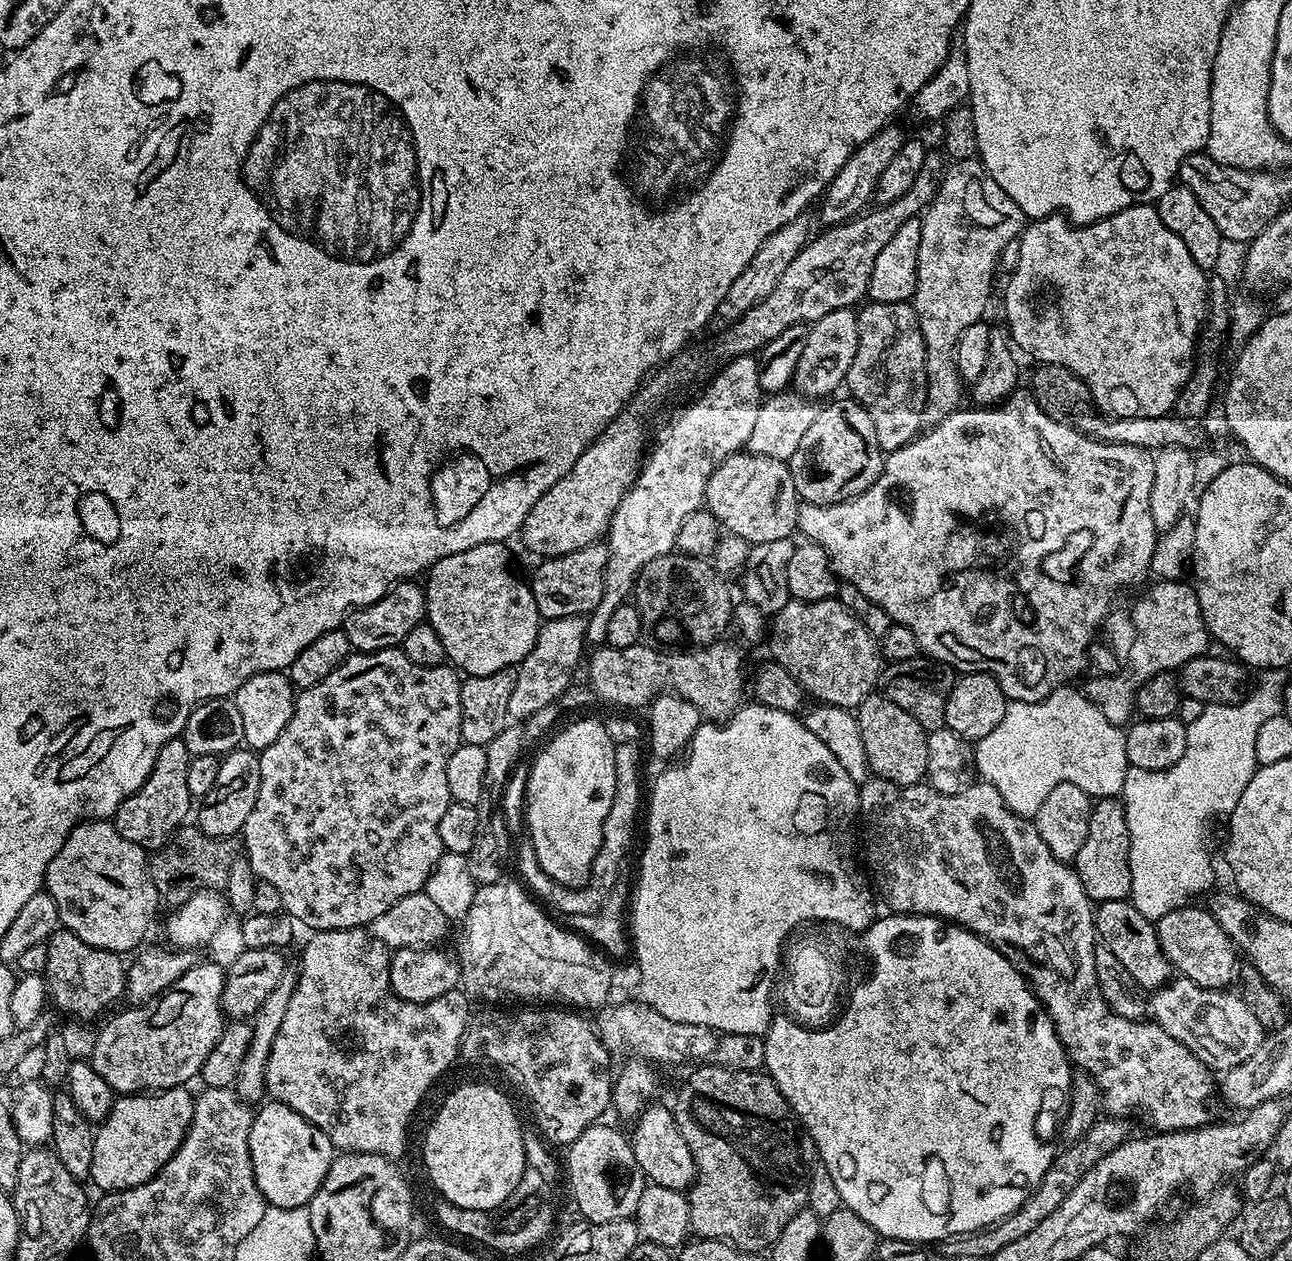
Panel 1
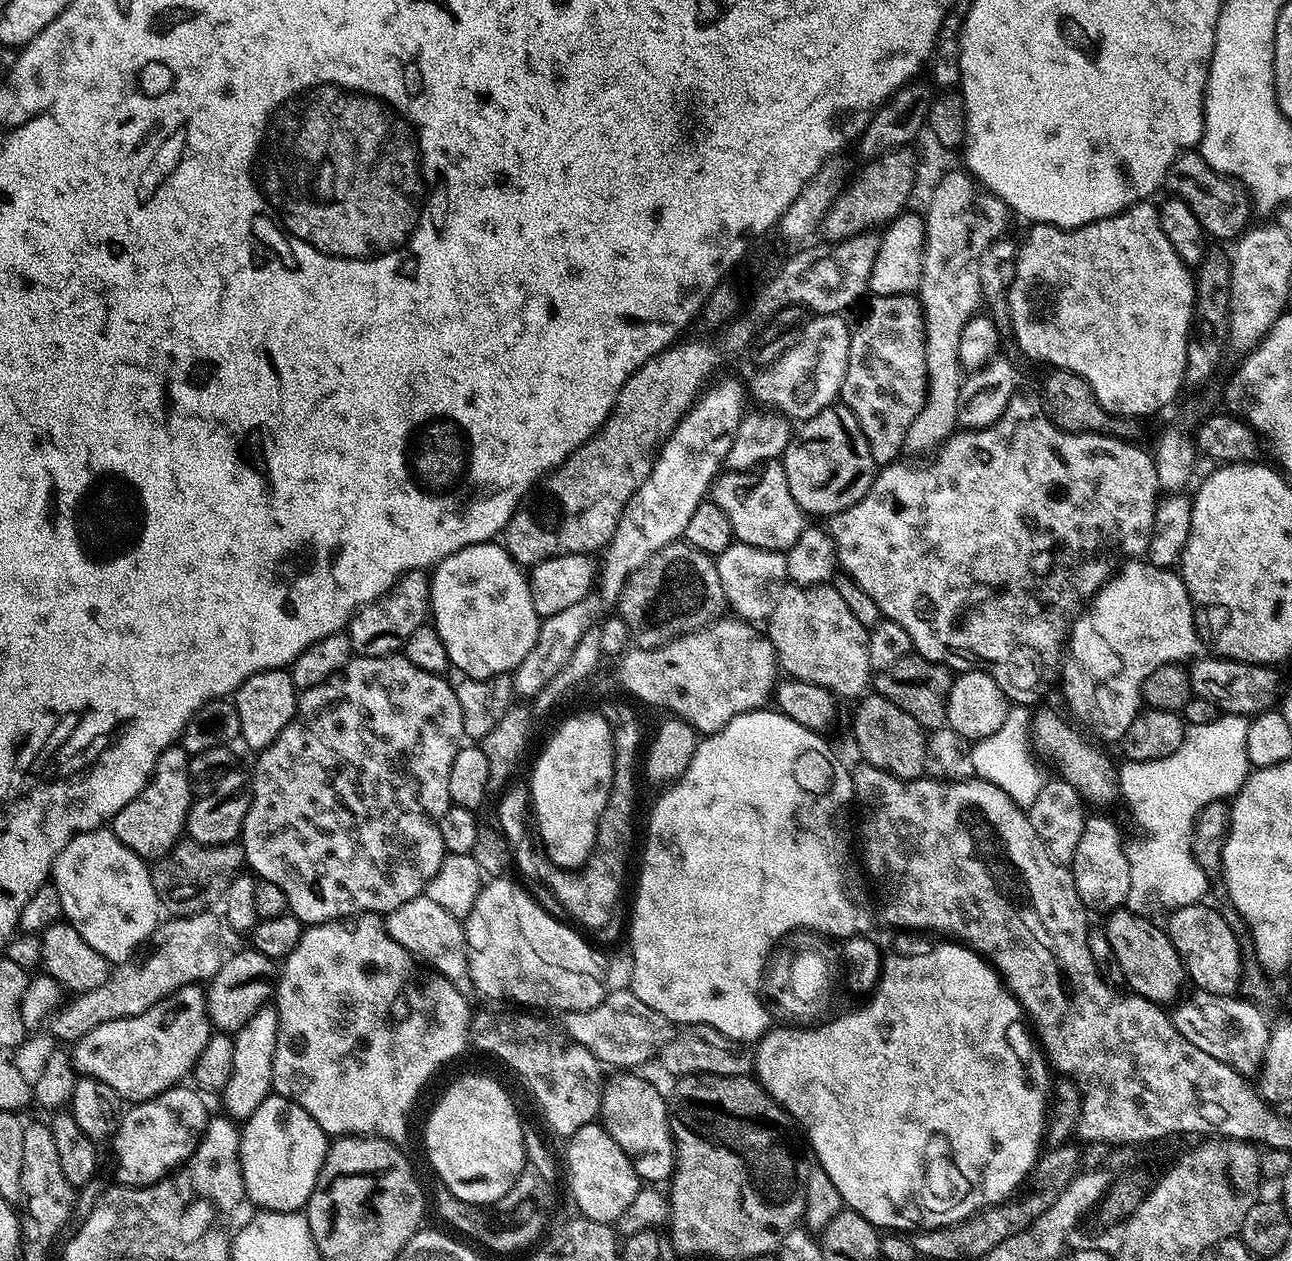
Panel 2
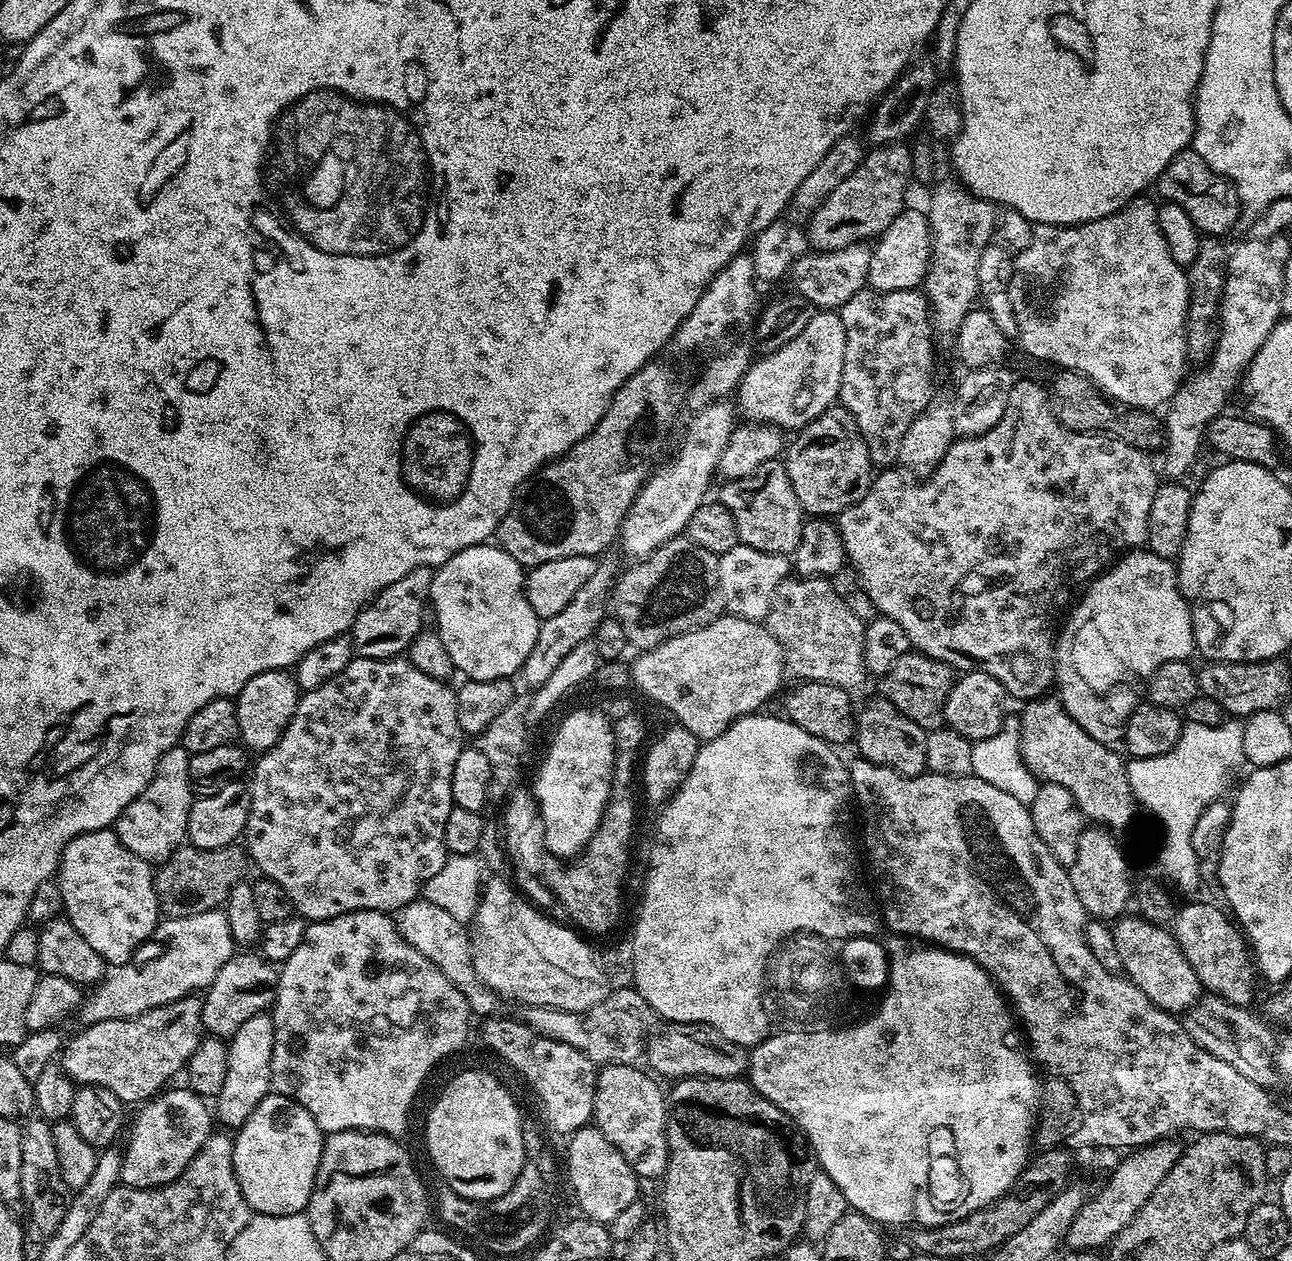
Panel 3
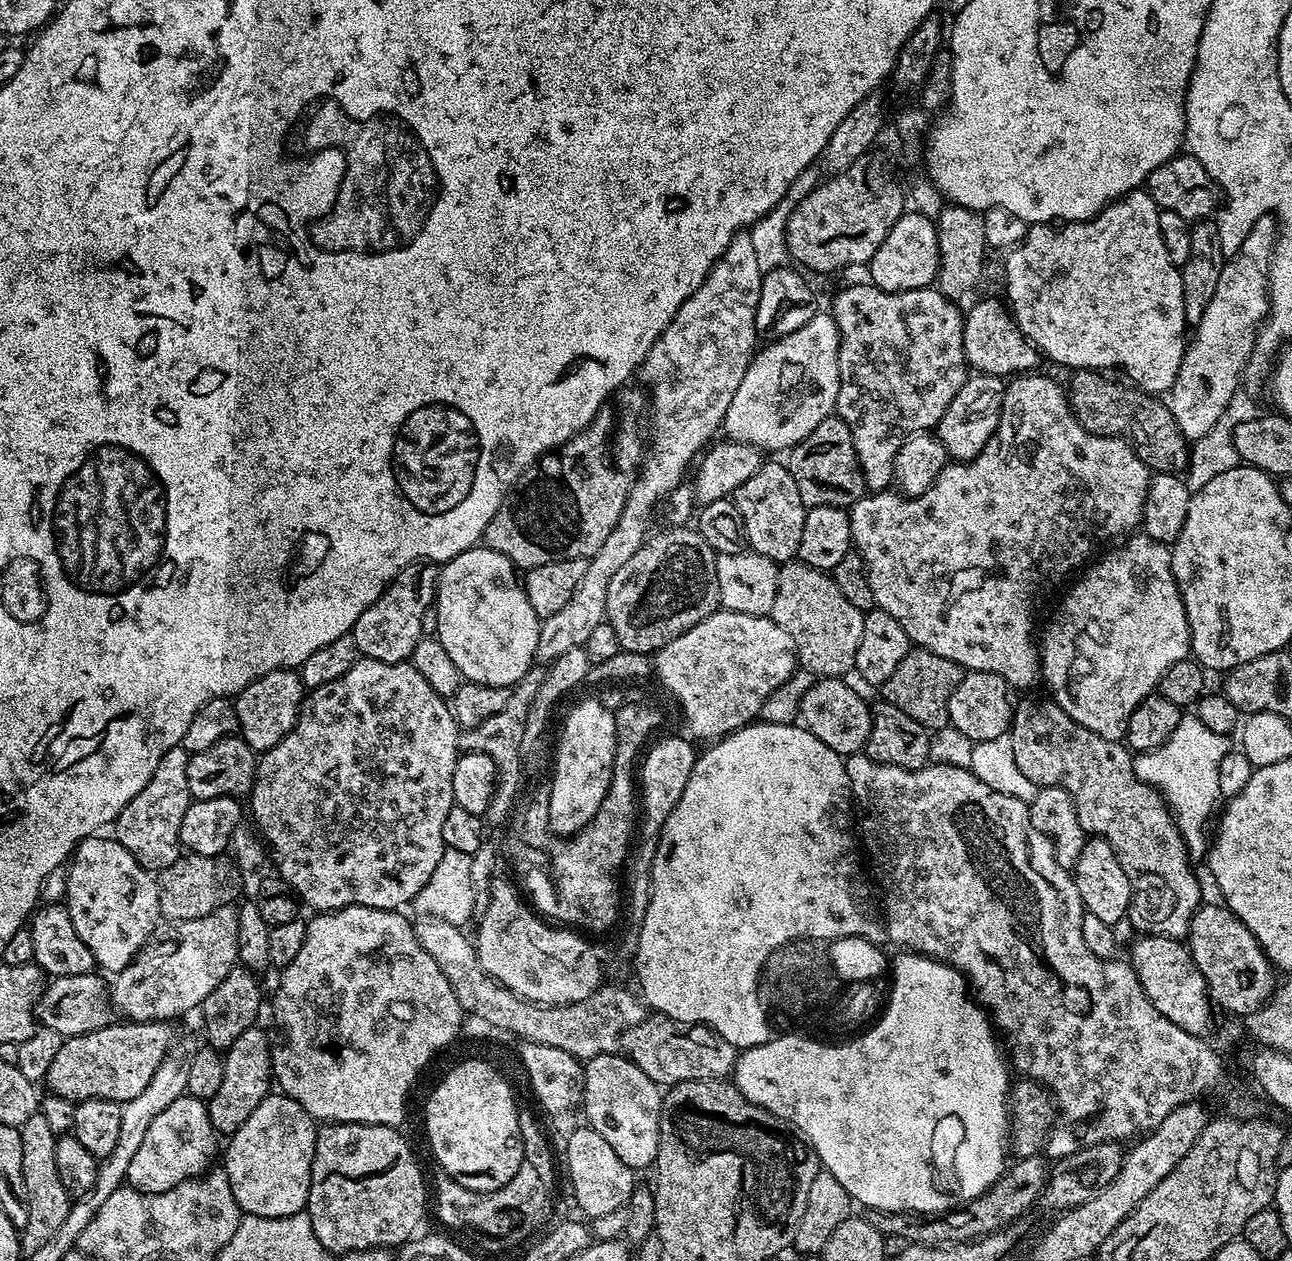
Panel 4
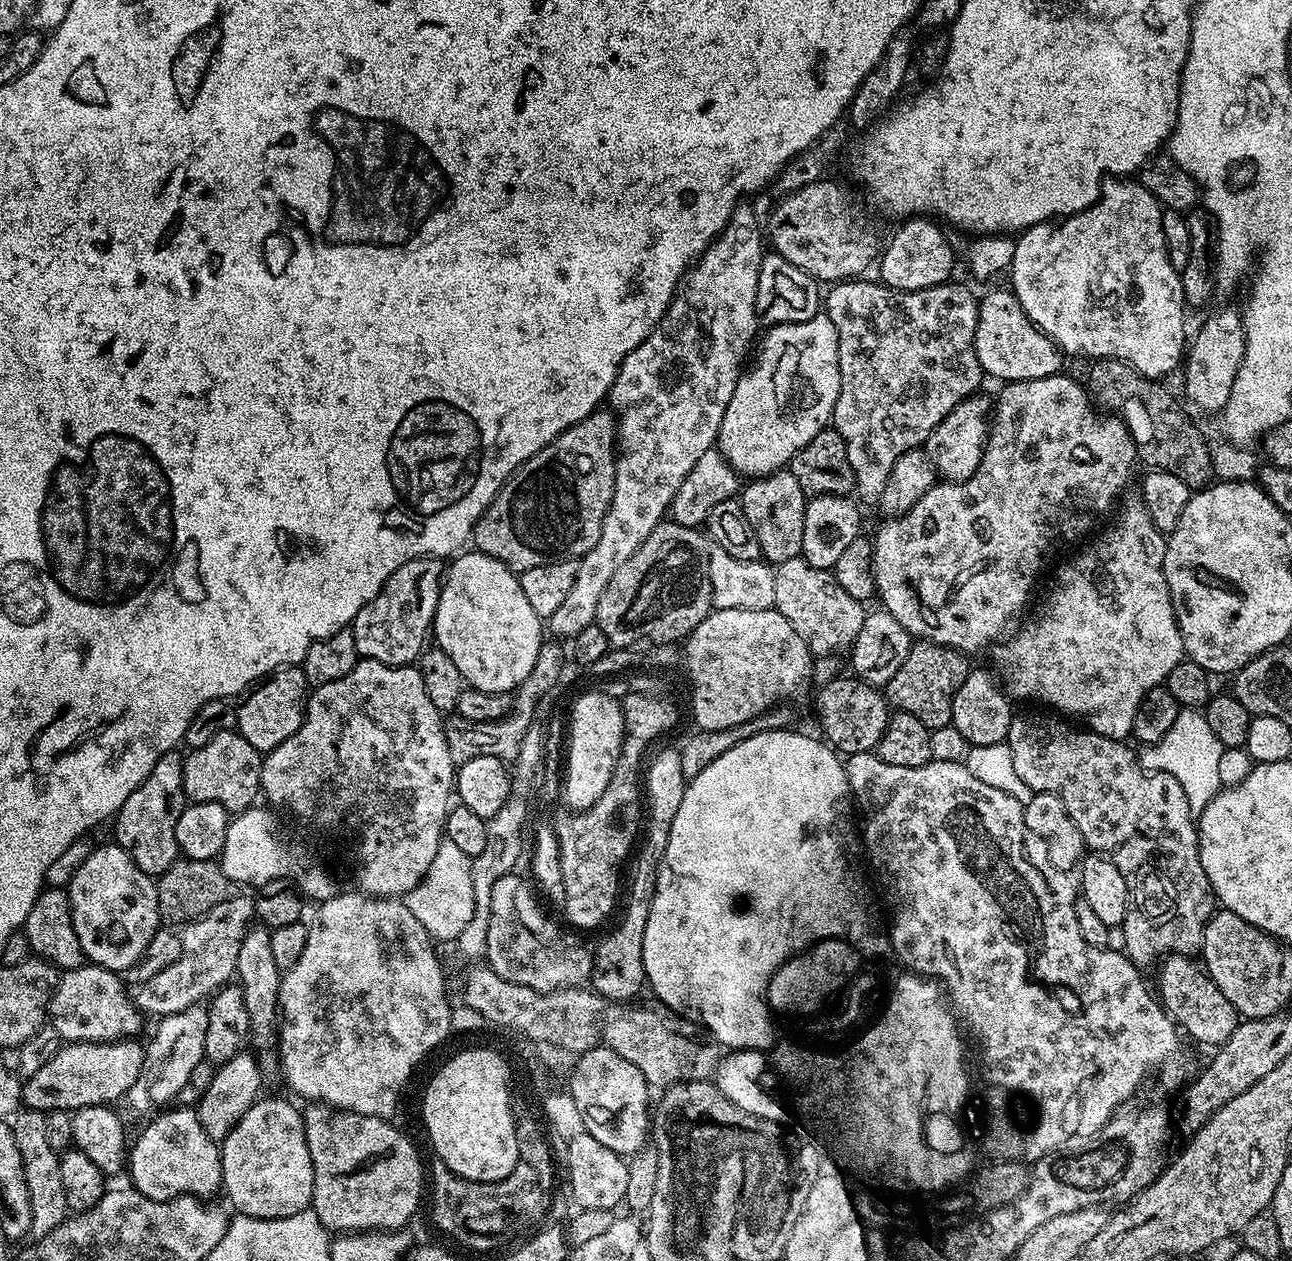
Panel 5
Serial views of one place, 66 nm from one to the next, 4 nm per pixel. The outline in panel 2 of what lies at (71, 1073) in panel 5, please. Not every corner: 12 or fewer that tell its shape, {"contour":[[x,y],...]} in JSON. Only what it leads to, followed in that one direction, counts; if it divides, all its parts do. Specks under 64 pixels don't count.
{"contour":[[187,984],[94,1026],[77,1073],[139,1102],[177,1087],[213,1031]]}

